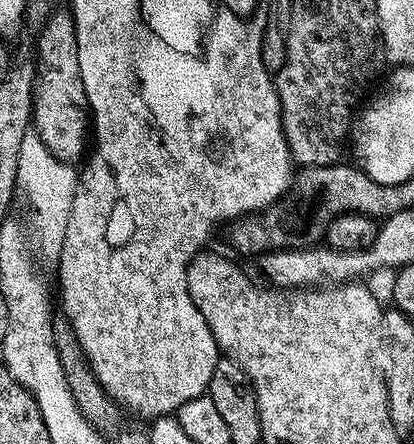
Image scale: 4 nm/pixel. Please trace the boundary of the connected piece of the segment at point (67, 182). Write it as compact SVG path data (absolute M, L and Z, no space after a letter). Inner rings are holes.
M28 132L21 140L21 156L17 156L17 186L35 209L31 226L31 246L47 257L54 259L65 240L65 228L69 224L69 212L77 185L77 170L74 165L57 160L41 140L37 132Z

